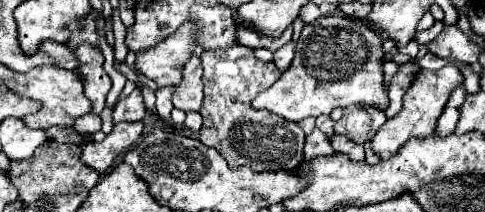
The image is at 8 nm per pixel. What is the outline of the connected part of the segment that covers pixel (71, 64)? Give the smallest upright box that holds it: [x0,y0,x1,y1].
[39,42,79,70]

